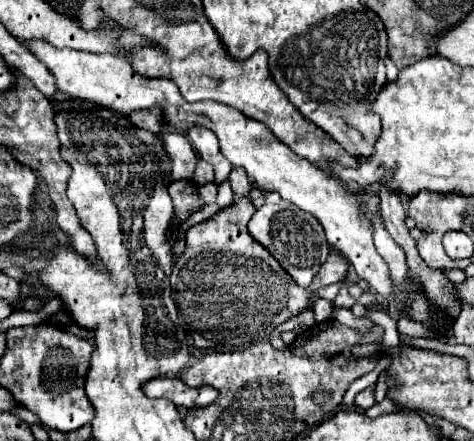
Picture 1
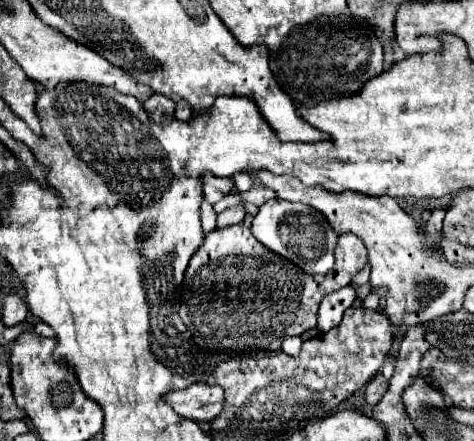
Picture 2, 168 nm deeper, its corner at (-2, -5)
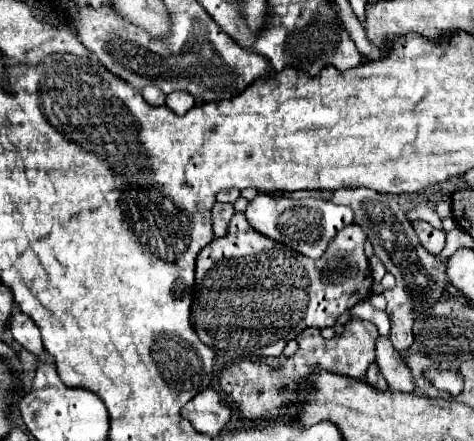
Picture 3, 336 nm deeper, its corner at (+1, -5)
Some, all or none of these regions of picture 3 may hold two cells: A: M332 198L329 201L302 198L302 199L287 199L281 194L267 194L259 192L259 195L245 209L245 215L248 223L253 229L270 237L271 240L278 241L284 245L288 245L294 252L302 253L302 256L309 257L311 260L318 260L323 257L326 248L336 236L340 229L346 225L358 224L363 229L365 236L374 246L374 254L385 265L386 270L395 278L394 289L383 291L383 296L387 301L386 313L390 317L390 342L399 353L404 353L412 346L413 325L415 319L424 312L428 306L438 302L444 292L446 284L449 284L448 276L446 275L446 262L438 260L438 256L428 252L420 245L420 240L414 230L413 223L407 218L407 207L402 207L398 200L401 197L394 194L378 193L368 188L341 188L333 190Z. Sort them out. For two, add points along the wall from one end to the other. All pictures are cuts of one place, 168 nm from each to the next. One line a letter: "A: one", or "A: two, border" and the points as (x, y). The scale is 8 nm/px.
A: two, border (330, 202), (348, 205), (353, 211), (353, 223)

